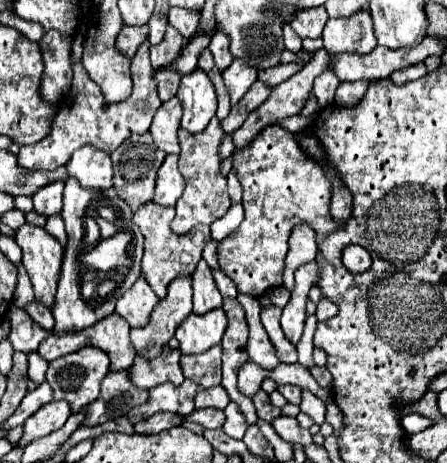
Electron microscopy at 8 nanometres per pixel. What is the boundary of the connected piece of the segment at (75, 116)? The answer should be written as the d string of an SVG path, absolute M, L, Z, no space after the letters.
M145 40L137 54L131 60L131 75L133 91L131 94L131 106L127 102L109 104L105 102L101 90L97 84L87 76L81 61L72 65L73 78L69 94L61 100L57 116L53 120L53 126L45 140L21 146L21 152L17 154L19 166L31 168L31 170L55 170L57 166L63 166L69 162L73 150L81 148L83 144L93 144L105 152L115 150L129 134L143 134L149 130L151 120L155 112L161 106L161 100L157 96L157 86L151 78L153 68L149 62L149 40Z

